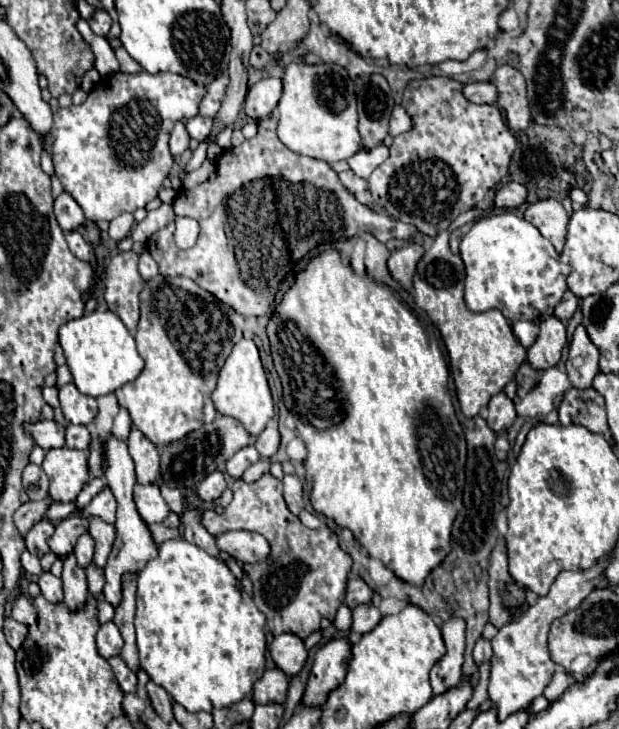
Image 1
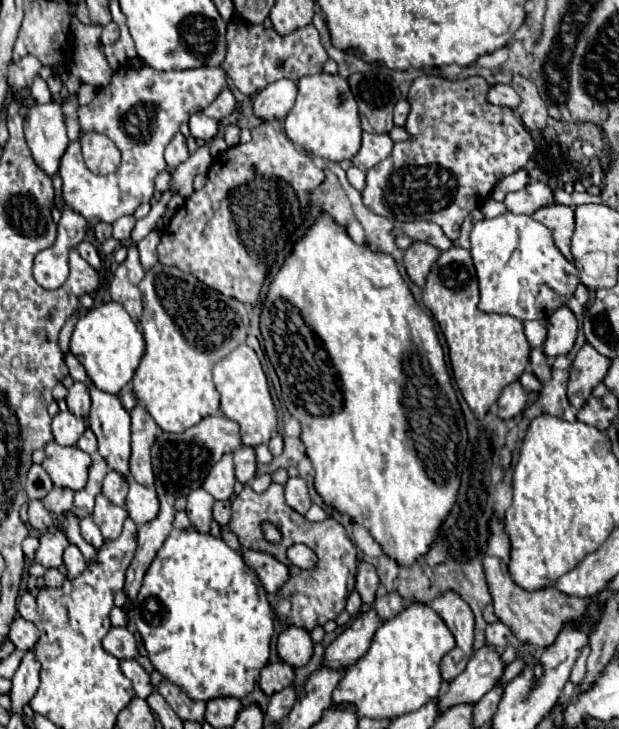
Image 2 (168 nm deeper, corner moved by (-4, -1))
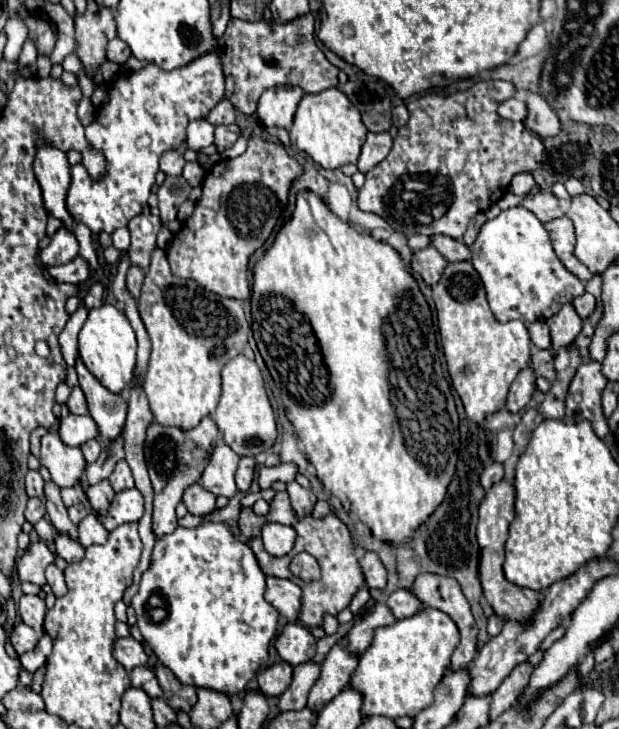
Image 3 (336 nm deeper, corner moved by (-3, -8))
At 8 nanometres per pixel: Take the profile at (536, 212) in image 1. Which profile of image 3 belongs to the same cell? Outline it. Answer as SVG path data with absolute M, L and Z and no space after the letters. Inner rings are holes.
M569 217L553 219L553 221L545 223L545 229L549 231L549 237L551 237L551 243L553 243L553 249L559 257L559 261L575 277L579 277L581 281L589 281L593 277L591 271L587 271L587 265L583 265L573 253L573 249L575 249L575 229L573 229L571 219Z

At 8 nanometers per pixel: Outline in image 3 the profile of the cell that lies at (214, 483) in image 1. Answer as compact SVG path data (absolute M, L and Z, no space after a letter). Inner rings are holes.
M219 443L213 449L209 463L201 475L201 485L217 497L225 495L231 499L237 493L235 471L237 471L239 459L241 457L235 455L235 451L231 451L231 447L227 447L225 443Z

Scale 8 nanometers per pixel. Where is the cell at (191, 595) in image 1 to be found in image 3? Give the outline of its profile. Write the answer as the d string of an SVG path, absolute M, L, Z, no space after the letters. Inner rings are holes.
M201 523L199 527L195 529L189 529L189 527L177 527L173 533L169 535L163 535L161 539L157 539L155 547L153 547L153 557L151 557L151 567L143 573L141 577L141 583L139 583L139 591L137 595L133 595L133 609L137 613L137 627L141 631L141 635L145 637L145 641L149 643L149 647L155 651L157 659L169 667L175 677L185 683L185 685L195 685L195 687L207 687L207 689L215 689L219 693L225 693L225 695L239 695L245 691L247 683L255 677L255 673L259 671L261 665L267 663L267 649L269 649L269 643L271 639L275 637L277 633L277 621L279 621L279 611L275 607L271 607L263 593L265 593L265 573L261 571L251 547L245 543L245 541L239 541L233 533L231 533L231 527L227 523Z

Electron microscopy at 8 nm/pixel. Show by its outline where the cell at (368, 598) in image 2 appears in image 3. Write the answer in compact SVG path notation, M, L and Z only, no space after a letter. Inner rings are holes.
M365 551L365 553L361 555L359 563L361 563L363 575L365 575L367 587L385 589L385 585L387 585L387 569L385 569L385 565L381 563L379 555L373 553L373 551Z

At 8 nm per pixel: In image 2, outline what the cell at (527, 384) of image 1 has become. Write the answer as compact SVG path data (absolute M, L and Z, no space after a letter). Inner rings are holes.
M534 348L534 350L532 350L532 354L530 354L530 366L532 366L532 374L534 374L540 382L550 380L552 368L550 368L550 362L548 362L548 358L544 356L544 352L542 352L540 348Z

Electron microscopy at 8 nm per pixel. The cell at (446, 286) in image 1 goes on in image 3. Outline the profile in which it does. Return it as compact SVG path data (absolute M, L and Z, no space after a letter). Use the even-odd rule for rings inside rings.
M469 261L449 263L433 287L439 333L452 387L461 397L467 417L481 423L487 413L505 405L509 387L517 373L529 365L529 333L523 321L499 323L491 313L479 273Z

